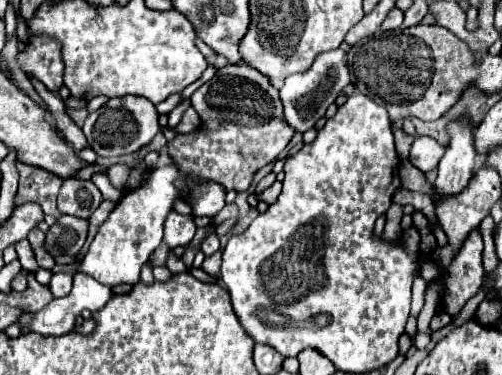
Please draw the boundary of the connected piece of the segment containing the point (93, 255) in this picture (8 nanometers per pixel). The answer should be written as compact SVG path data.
M175 165L161 167L151 173L151 179L145 187L127 191L123 199L115 205L107 221L101 223L93 243L89 245L87 255L83 257L81 265L75 272L59 272L53 274L49 288L55 298L66 296L72 288L75 273L85 273L97 279L99 283L113 287L119 283L137 283L139 281L139 269L143 263L149 261L151 253L159 247L163 239L163 219L173 211L173 201L181 199L177 187L173 185L175 177L179 175L179 169Z

